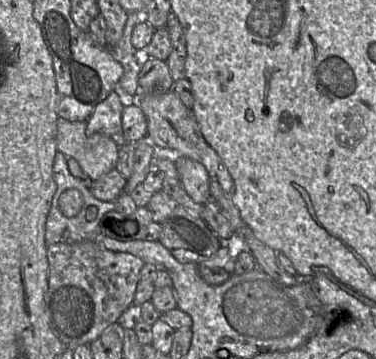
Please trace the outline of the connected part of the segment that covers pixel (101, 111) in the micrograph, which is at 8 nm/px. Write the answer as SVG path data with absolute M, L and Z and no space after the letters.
M112 91L94 108L87 119L86 134L100 133L110 137L119 147L127 141L122 129L124 105L117 91Z

